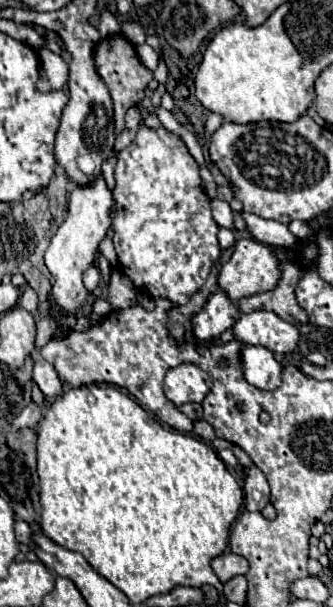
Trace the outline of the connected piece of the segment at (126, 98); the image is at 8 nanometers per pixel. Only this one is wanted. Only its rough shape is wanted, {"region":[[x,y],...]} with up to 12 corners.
{"region":[[121,34],[95,48],[95,66],[109,86],[115,130],[145,98],[153,78]]}

